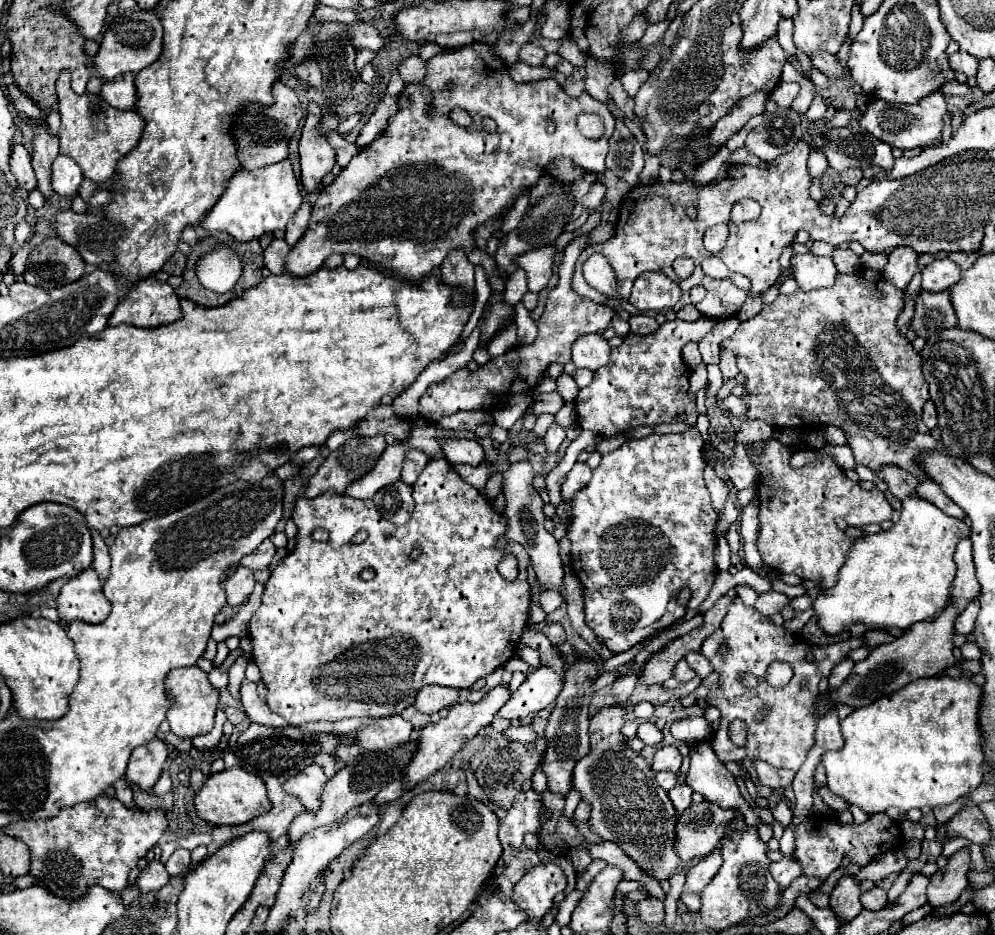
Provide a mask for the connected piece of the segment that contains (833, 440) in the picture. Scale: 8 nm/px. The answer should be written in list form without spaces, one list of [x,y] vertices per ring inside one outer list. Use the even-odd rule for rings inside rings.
[[[826,426],[826,440],[830,444],[838,444],[838,446],[846,444],[846,436],[838,426]]]

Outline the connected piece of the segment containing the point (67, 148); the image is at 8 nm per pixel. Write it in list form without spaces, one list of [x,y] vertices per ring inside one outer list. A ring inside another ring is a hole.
[[[62,72],[56,82],[58,108],[62,116],[60,126],[60,154],[70,156],[82,170],[82,174],[94,182],[106,182],[114,176],[116,162],[126,156],[142,136],[144,120],[134,112],[120,112],[106,104],[96,94],[76,94],[70,88],[70,72]]]

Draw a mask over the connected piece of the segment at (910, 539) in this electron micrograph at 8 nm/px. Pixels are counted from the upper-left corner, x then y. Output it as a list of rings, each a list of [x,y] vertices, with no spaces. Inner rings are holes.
[[[908,496],[902,502],[900,520],[892,528],[860,536],[852,542],[838,582],[834,588],[820,592],[812,604],[818,626],[826,634],[842,634],[852,622],[864,622],[872,628],[906,630],[916,622],[936,616],[946,606],[950,584],[956,576],[956,544],[968,536],[970,528],[964,520],[940,512],[928,500]]]

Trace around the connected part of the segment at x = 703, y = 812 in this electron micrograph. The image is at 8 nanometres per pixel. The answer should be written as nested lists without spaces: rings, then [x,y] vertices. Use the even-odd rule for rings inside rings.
[[[708,800],[690,804],[680,812],[676,818],[676,854],[682,864],[710,854],[728,834],[732,820],[734,810],[724,810]]]

